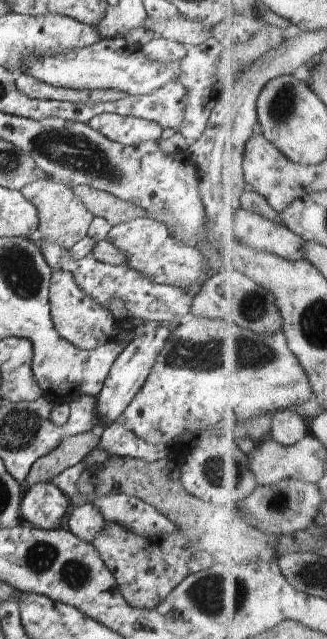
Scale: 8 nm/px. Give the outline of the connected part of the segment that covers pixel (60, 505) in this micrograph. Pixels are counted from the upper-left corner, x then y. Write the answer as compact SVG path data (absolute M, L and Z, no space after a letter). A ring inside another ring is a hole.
M39 481L37 484L31 485L29 488L23 490L21 515L23 521L29 525L44 529L58 528L62 517L69 514L69 509L70 499L51 481Z

